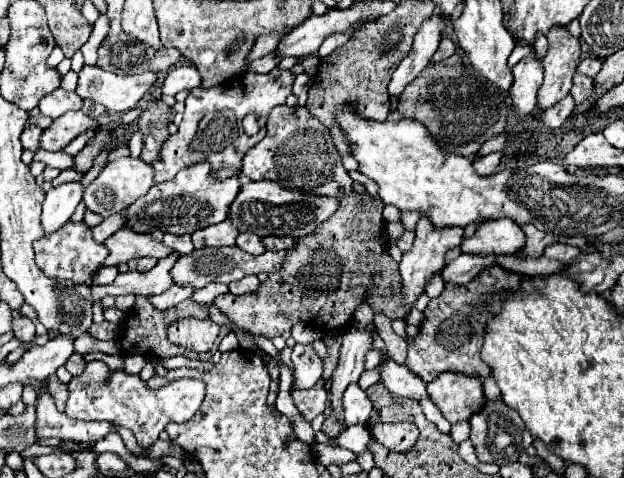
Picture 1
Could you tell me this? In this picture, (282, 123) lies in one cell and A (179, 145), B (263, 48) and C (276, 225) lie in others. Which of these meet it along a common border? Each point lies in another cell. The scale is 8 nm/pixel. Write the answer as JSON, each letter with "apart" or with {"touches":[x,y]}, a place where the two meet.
{"A":{"touches":[260,139]},"B":"apart","C":{"touches":[291,190]}}

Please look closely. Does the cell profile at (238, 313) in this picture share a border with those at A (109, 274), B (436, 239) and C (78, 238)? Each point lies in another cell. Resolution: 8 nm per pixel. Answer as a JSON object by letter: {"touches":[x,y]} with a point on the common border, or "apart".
{"A":"apart","B":{"touches":[399,289]},"C":"apart"}

